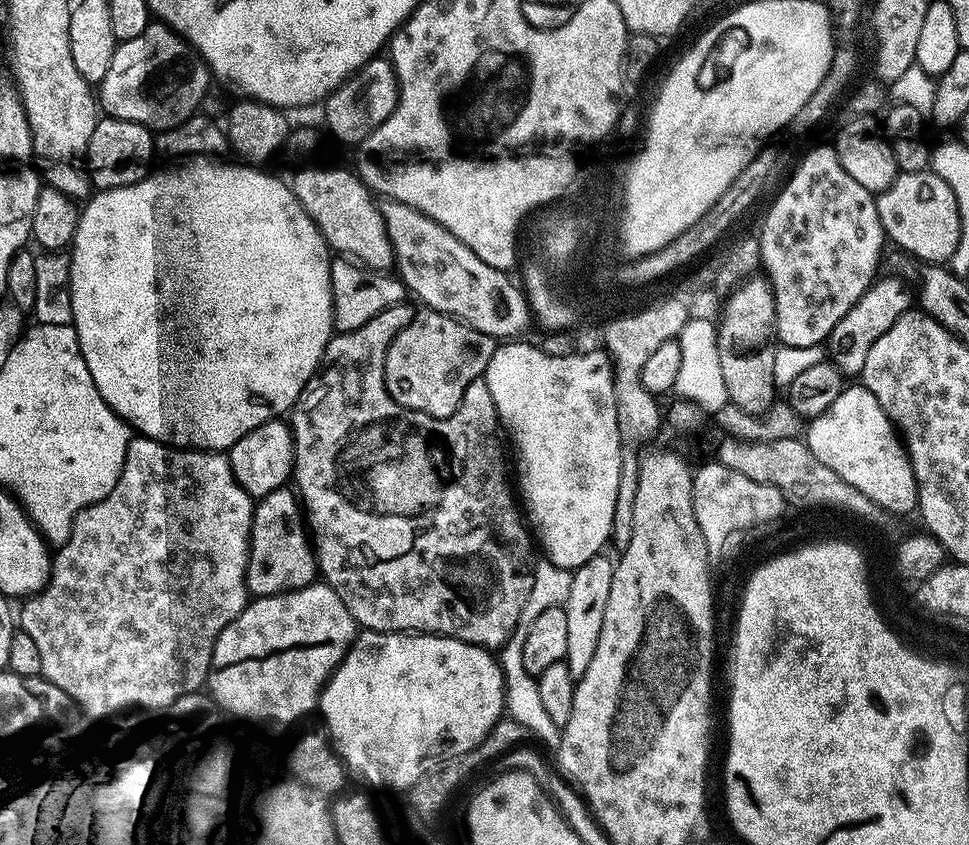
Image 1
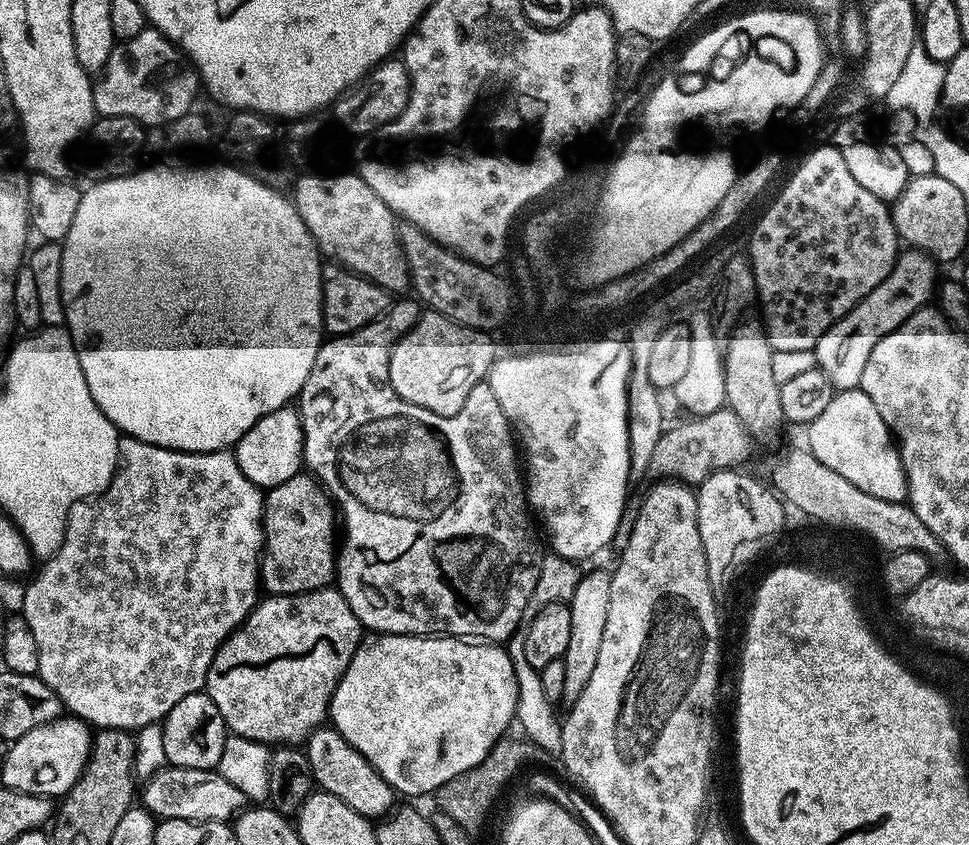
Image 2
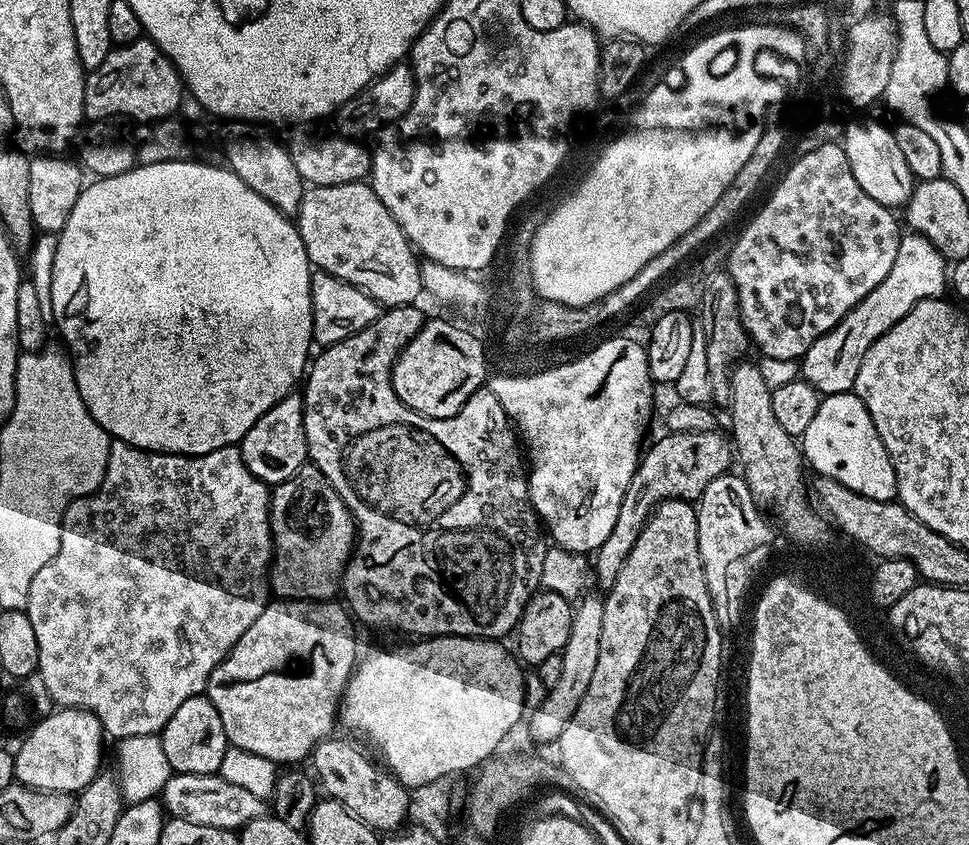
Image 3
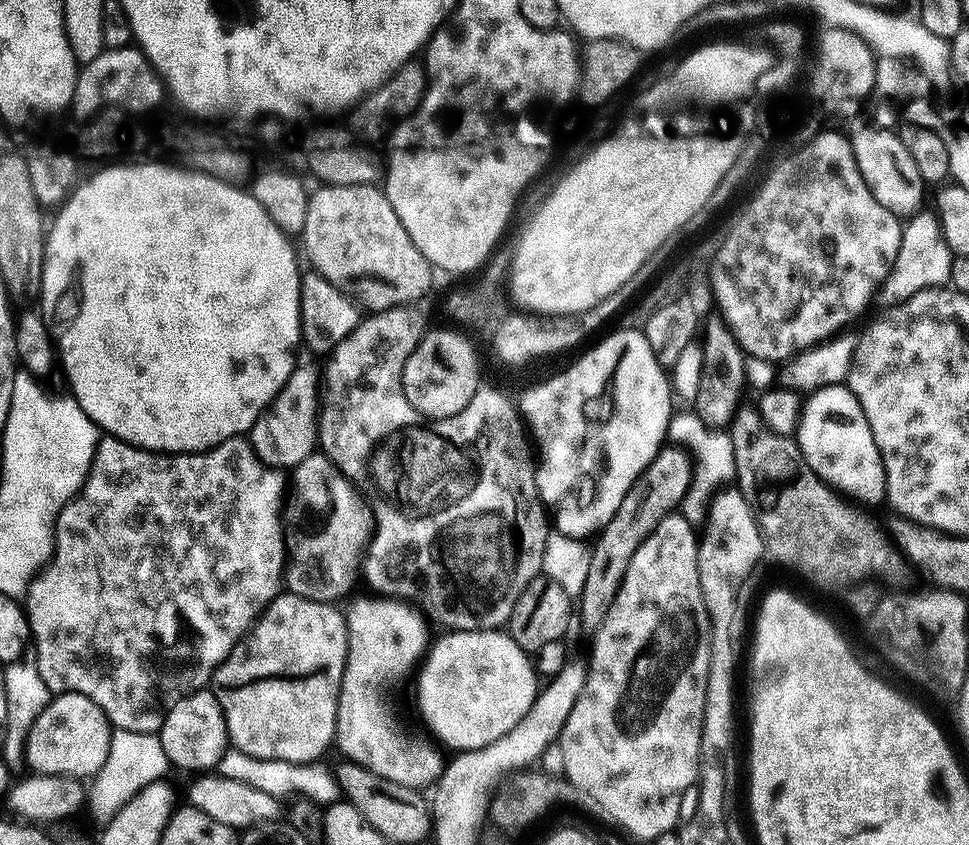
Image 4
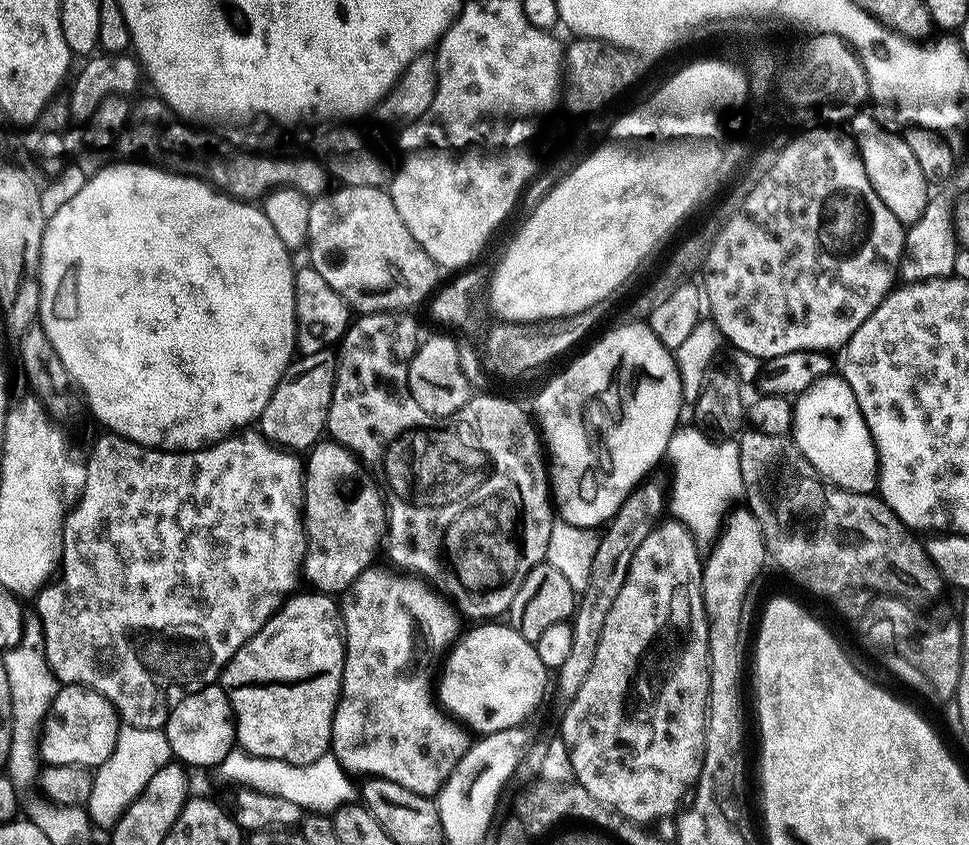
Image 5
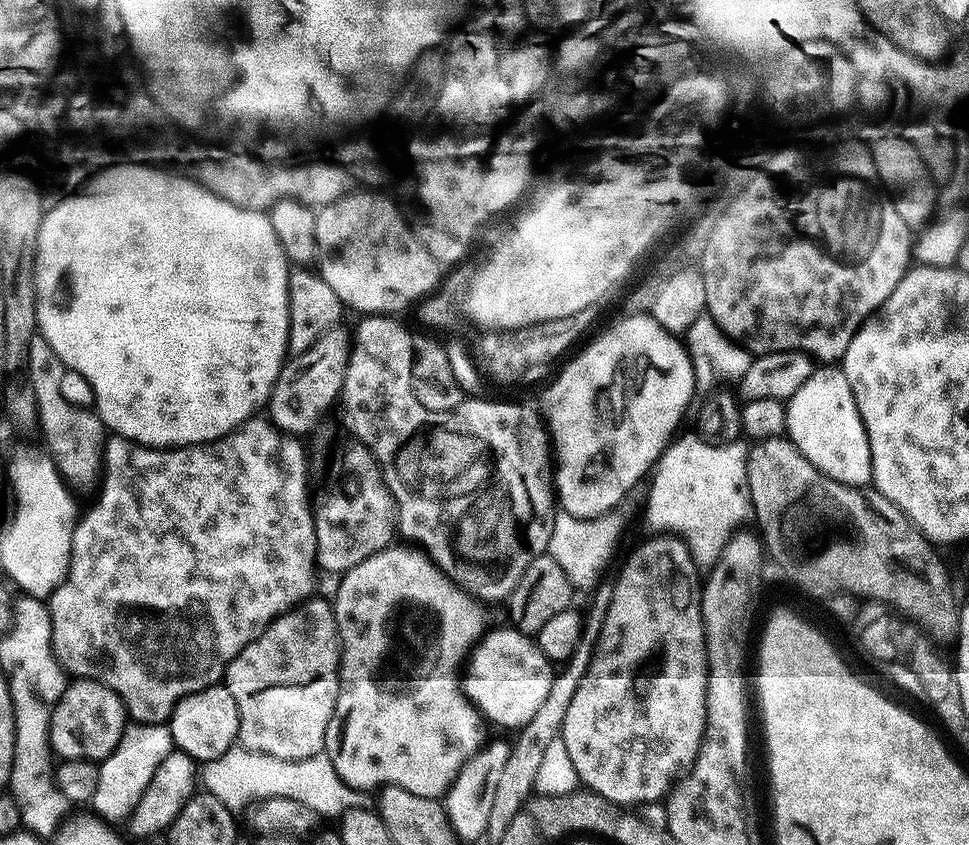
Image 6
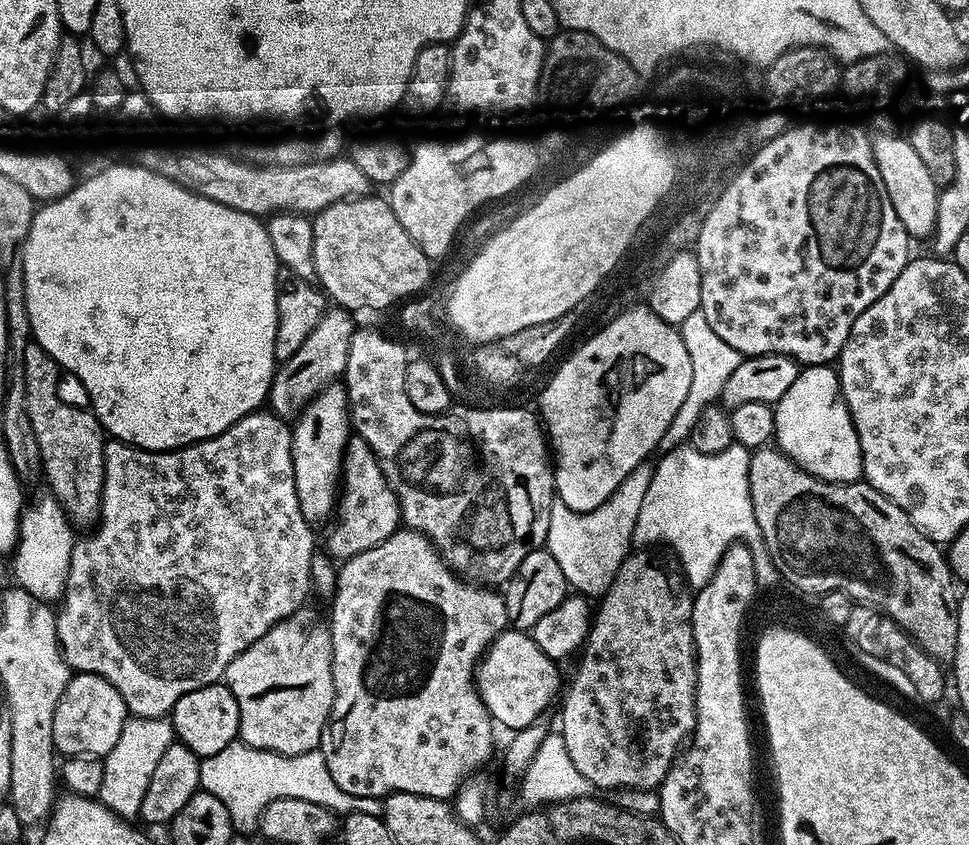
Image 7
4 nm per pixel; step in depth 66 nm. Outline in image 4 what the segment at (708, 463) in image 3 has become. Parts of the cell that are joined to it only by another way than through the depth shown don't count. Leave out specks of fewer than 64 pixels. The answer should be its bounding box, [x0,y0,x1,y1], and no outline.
[578,444,694,636]

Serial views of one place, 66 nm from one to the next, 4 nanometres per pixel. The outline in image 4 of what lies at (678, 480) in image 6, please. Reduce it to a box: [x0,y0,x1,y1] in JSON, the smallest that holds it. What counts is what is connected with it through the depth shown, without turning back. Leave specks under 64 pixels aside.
[668,411,736,523]

